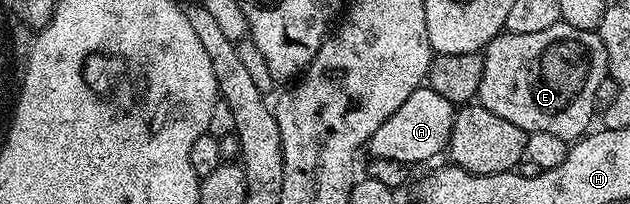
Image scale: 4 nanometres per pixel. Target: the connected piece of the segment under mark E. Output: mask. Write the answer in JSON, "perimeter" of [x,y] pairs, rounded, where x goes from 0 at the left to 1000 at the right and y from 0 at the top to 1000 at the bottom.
{"perimeter":[[[897,103],[879,113],[879,132],[867,132],[860,152],[846,152],[843,172],[795,152],[767,240],[765,275],[768,324],[759,495],[784,544],[784,564],[816,603],[816,623],[829,623],[837,657],[867,642],[867,662],[886,662],[886,681],[903,701],[929,667],[941,627],[940,569],[949,554],[949,436],[967,382],[968,245],[956,211],[951,157],[905,132]]]}

